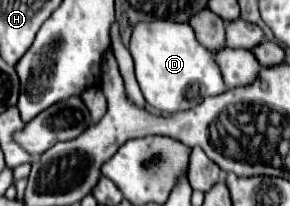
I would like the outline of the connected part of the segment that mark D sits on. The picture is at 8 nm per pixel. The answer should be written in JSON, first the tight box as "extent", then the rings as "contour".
{"extent":[130,20,226,114],"contour":[[[166,20],[138,22],[130,36],[130,54],[134,60],[136,80],[146,98],[146,104],[160,112],[174,114],[188,110],[194,108],[200,98],[216,96],[226,90],[212,52],[200,46],[194,30],[190,30],[188,24]]]}

